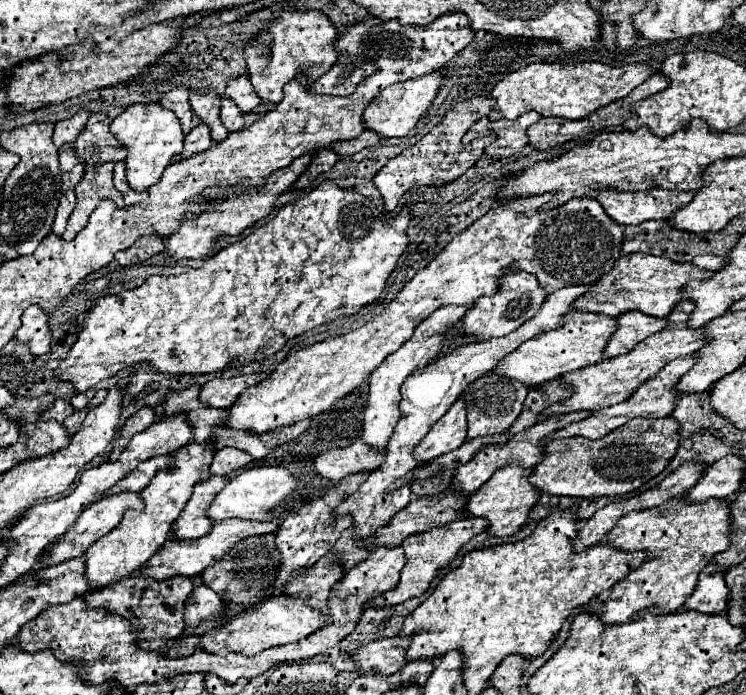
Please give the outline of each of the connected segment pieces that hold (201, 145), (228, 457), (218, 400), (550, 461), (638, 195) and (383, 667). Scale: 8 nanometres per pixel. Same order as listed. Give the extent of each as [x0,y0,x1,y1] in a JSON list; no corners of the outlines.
[[170,122,211,164],[211,448,253,476],[201,372,269,408],[531,416,679,498],[597,188,693,226],[353,636,409,676]]

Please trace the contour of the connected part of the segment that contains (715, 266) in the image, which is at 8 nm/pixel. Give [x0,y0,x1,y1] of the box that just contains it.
[691,256,727,270]

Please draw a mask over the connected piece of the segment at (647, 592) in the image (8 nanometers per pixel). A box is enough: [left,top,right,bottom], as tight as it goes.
[601,498,729,626]

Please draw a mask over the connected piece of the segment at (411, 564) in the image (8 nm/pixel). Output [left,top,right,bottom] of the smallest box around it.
[369,518,489,606]

